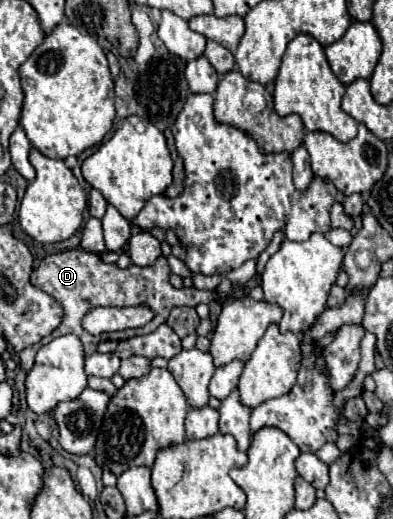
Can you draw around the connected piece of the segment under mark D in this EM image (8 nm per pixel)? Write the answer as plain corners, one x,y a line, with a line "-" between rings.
76,248
76,250
66,250
66,252
58,252
58,254
52,254
52,256
46,256
38,268
32,272
30,276
30,282
32,286
40,288
42,292
50,294
52,298
56,298
64,310
64,318
60,322
60,326
46,338
42,338
38,344
32,344
28,348
24,348
20,352
20,368
22,370
30,370
32,364
34,364
34,356
38,352
40,346
48,344
52,338
58,338
58,336
64,336
64,334
74,334
80,338
80,342
84,344
84,354
90,356
94,350
96,350
96,336
88,334
84,328
82,328
82,318
86,316
86,312
90,312
92,308
96,306
136,306
136,304
148,304
152,306
156,318
146,326
146,328
140,328
140,330
124,330
124,332
116,332
116,334
104,334
102,338
104,340
126,340
126,338
132,338
132,336
140,336
140,334
150,334
154,332
160,324
166,322
168,314
172,308
176,306
198,306
198,304
210,304
212,300
220,302
220,304
228,304
232,300
238,300
238,298
244,298
248,296
248,292
258,286
258,276
252,276
246,284
232,284
232,292
226,296
226,298
220,298
218,296
218,290
198,290
198,288
174,288
170,284
170,266
166,262
164,256
160,256
152,266
148,268
140,268
140,266
130,266
126,270
118,268
116,264
106,264
98,254
92,254
92,252
86,252
82,248

